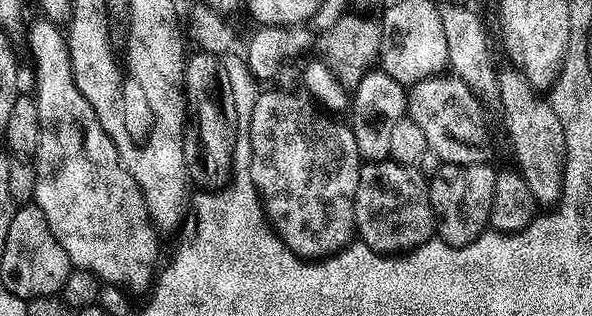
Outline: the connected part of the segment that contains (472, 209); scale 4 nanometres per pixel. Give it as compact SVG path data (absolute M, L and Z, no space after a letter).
M490 162L457 165L442 164L439 172L429 179L431 204L435 210L435 229L438 238L450 247L469 245L483 234L491 216L491 198L496 168Z

